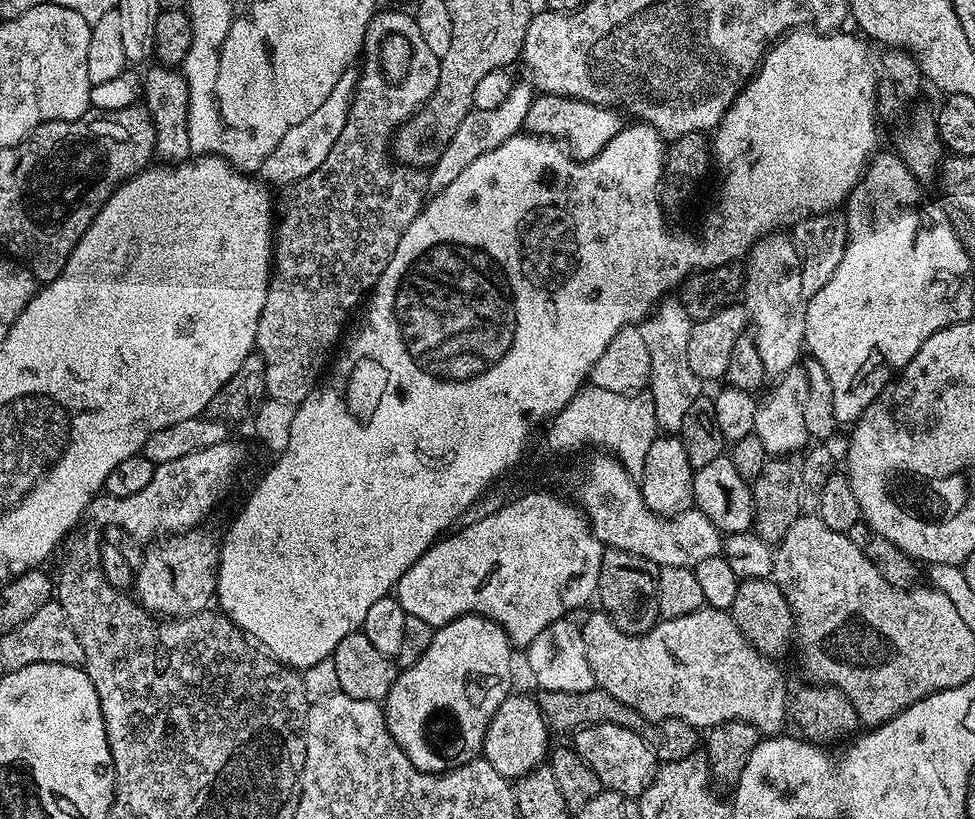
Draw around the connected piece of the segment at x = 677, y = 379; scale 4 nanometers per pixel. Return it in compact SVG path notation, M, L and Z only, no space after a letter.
M670 296L662 300L656 313L643 321L639 327L650 355L652 378L648 394L655 406L656 425L666 432L680 430L682 419L690 410L691 403L701 396L704 390L703 381L700 381L693 373L687 361L687 343L690 342L690 330L693 323L680 300Z

